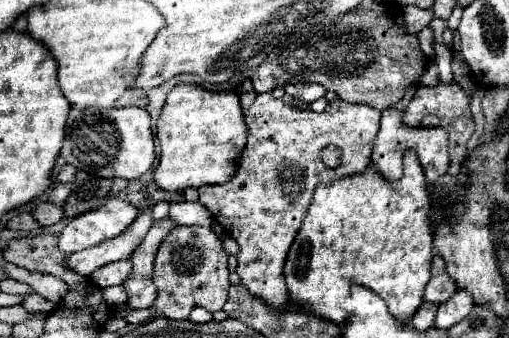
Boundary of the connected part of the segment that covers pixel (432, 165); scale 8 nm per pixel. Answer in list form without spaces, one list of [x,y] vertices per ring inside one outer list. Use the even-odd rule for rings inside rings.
[[[385,109],[381,113],[381,129],[379,129],[379,133],[373,141],[373,163],[379,171],[379,175],[383,175],[383,179],[397,181],[397,179],[401,179],[403,153],[413,149],[419,155],[427,183],[433,183],[435,179],[445,175],[447,167],[449,167],[449,153],[447,153],[447,139],[449,137],[447,137],[447,131],[445,129],[409,129],[401,123],[401,115],[403,115],[403,111],[395,111],[395,109]]]

